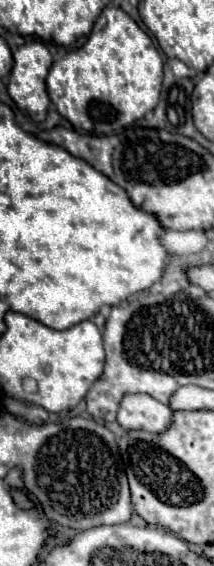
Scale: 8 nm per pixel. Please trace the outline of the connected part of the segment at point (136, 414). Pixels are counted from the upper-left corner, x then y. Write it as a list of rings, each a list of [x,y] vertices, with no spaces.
[[[129,394],[121,400],[117,422],[125,430],[145,430],[145,432],[167,432],[169,424],[173,420],[173,410],[159,402],[153,400],[151,396],[145,394]]]

